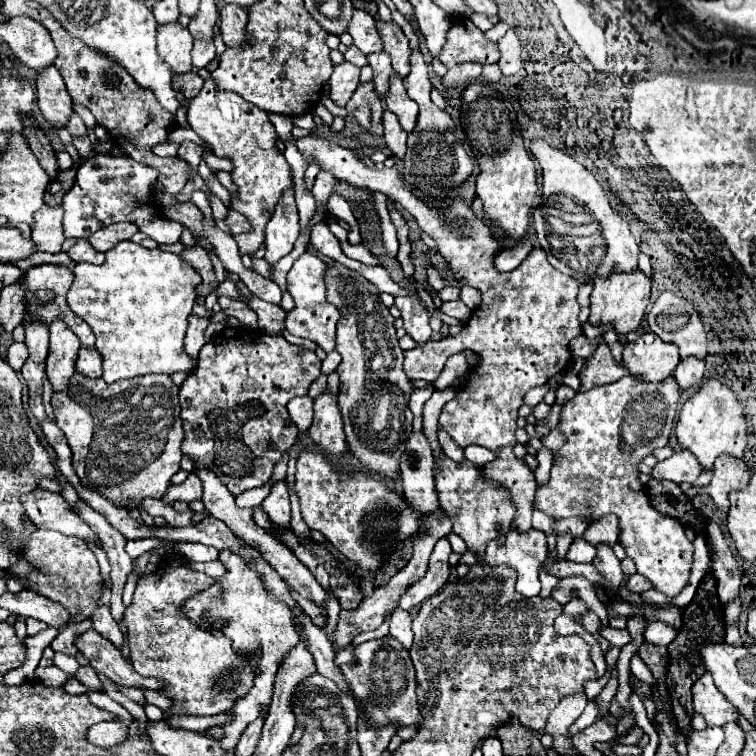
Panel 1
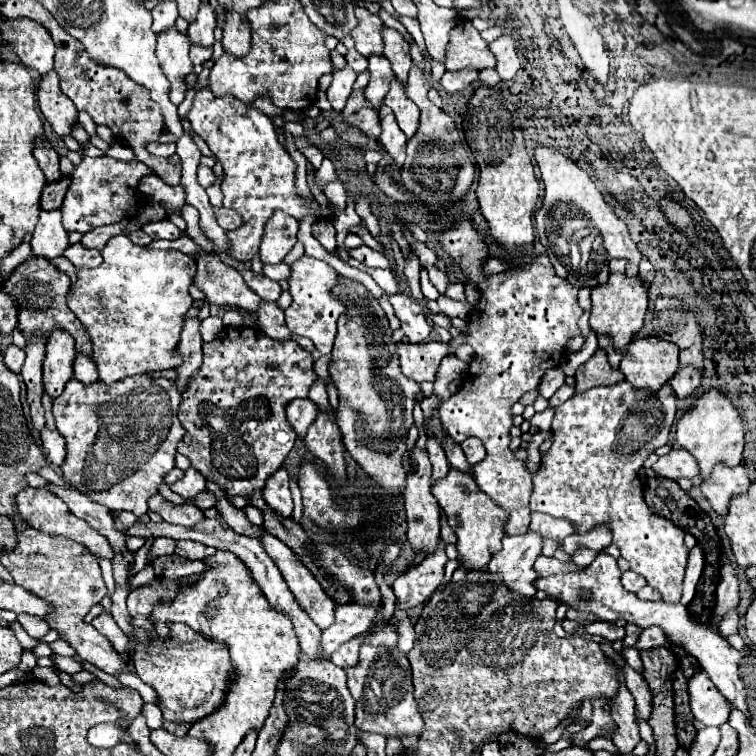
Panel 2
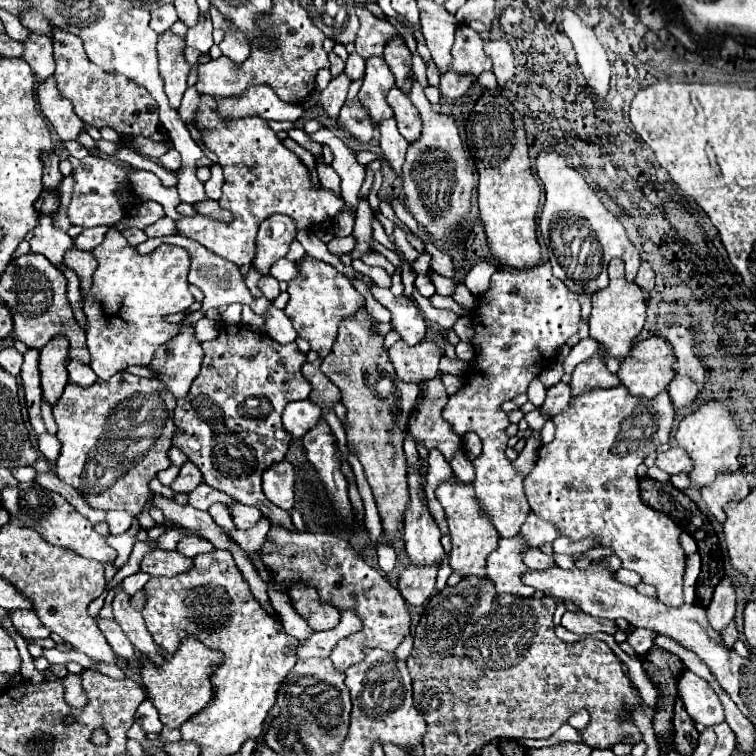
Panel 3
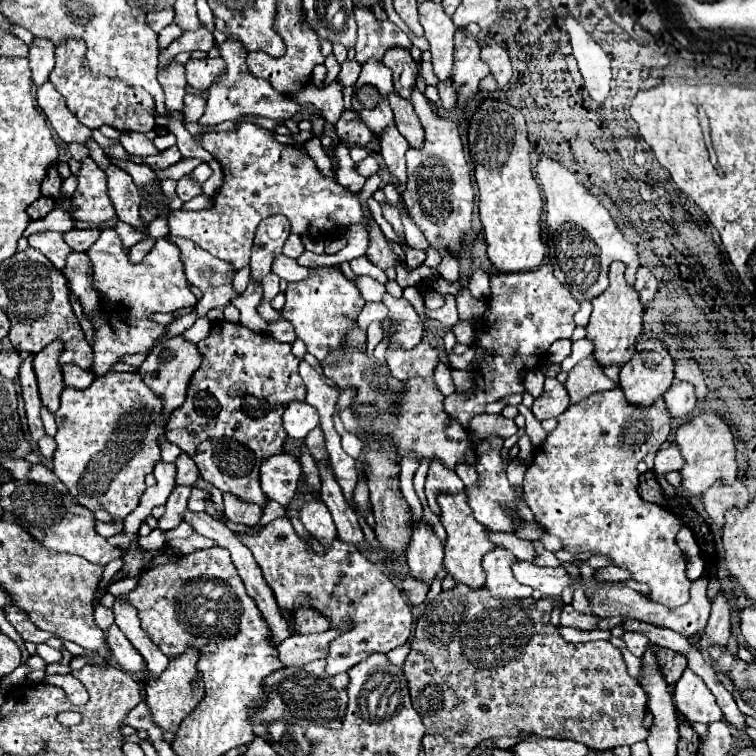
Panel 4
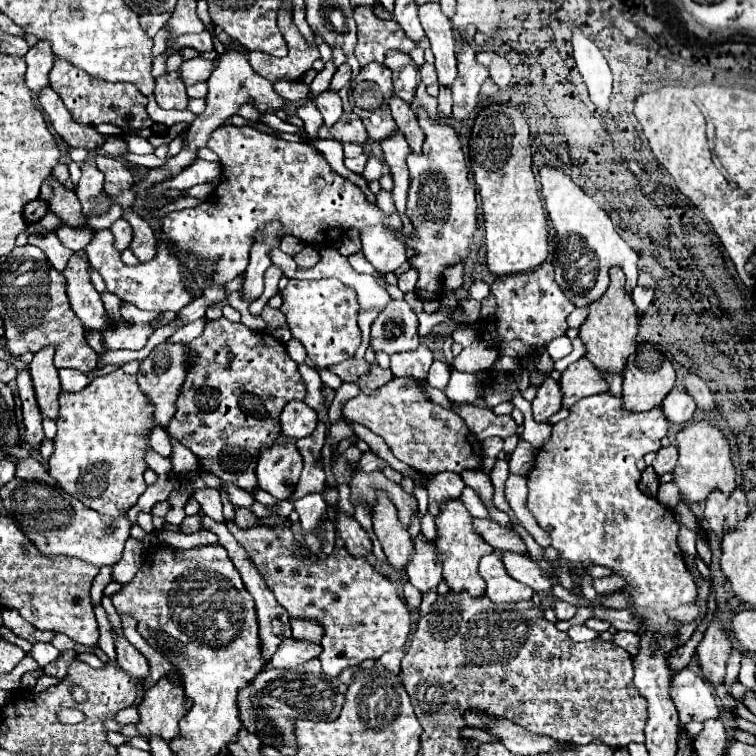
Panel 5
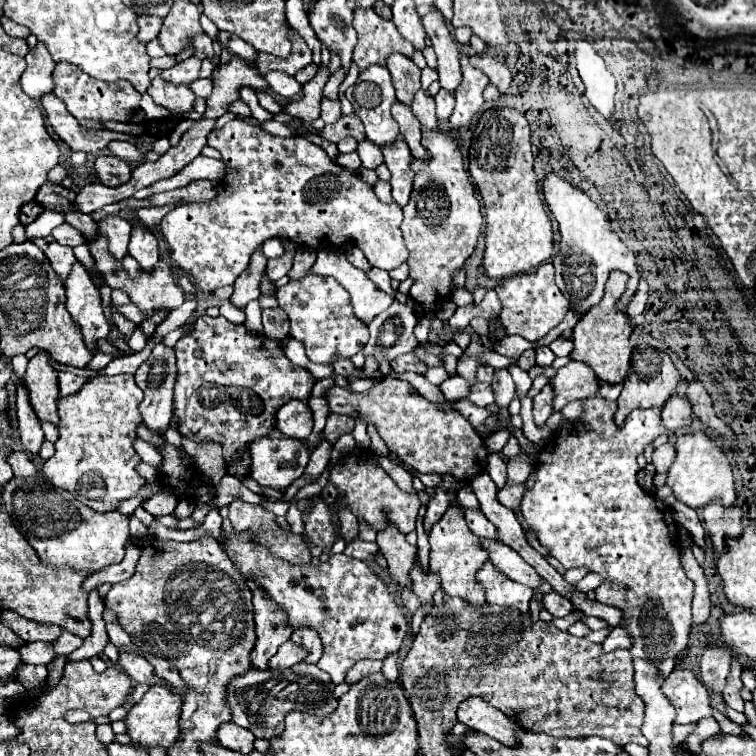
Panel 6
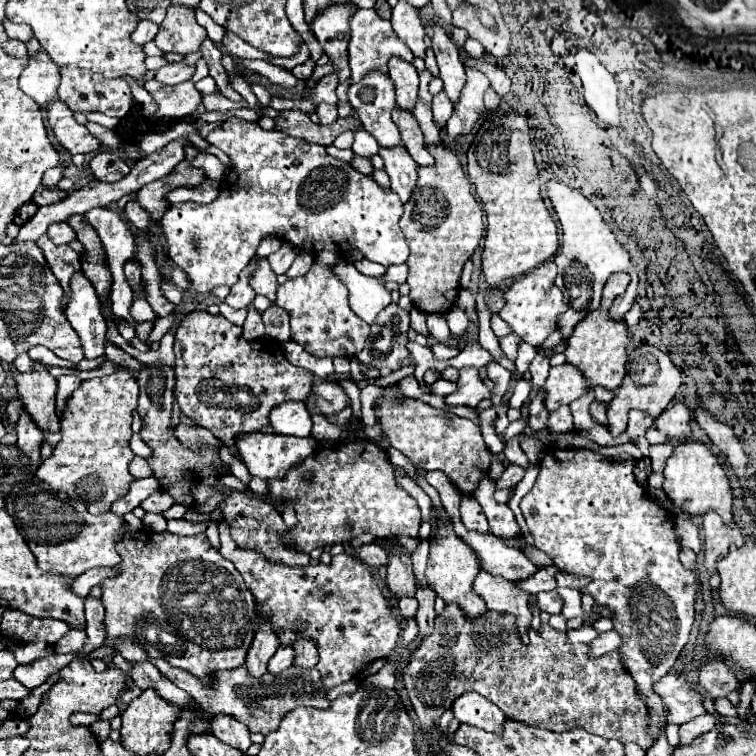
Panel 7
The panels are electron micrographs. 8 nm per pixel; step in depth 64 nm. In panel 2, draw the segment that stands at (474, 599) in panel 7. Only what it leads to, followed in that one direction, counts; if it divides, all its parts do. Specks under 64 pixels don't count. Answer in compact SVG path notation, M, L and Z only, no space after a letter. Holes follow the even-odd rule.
M450 466L448 474L434 482L432 486L434 496L438 498L440 508L448 516L450 528L458 536L458 552L460 552L460 564L466 570L484 570L488 560L492 558L492 552L498 552L502 548L504 538L504 524L508 522L508 512L492 502L490 496L480 492L474 476L470 472L462 472Z

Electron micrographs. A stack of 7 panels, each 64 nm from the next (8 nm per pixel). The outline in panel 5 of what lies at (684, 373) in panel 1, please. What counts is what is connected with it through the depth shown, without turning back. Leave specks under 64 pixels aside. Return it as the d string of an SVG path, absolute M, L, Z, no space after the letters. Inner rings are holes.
M674 386L662 400L662 408L670 424L686 424L692 418L696 404L684 386Z

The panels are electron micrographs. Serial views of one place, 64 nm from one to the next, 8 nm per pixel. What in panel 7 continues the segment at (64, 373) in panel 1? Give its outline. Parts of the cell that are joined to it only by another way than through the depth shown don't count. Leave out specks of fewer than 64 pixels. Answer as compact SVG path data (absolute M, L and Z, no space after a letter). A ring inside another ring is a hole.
M34 362L32 370L26 374L16 372L14 366L10 366L10 372L16 380L20 400L38 428L42 428L42 432L58 432L60 420L56 414L56 378L40 362Z

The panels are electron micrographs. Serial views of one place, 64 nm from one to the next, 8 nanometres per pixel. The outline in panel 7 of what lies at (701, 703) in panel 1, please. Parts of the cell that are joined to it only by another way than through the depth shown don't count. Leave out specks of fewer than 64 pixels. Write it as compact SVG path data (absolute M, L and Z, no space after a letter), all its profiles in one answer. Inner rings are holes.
M668 674L660 684L656 684L656 694L668 706L668 722L686 724L692 718L706 714L702 704L702 694L690 684L684 674Z

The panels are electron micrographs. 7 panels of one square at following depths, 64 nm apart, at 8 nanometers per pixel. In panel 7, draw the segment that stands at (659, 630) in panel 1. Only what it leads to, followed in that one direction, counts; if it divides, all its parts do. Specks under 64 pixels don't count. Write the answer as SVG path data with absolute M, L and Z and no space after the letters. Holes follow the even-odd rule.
M610 630L610 632L600 634L600 636L598 636L594 642L590 642L588 646L590 646L592 656L604 656L604 654L620 648L620 646L622 646L622 638L620 638L620 634L618 634L616 630Z

